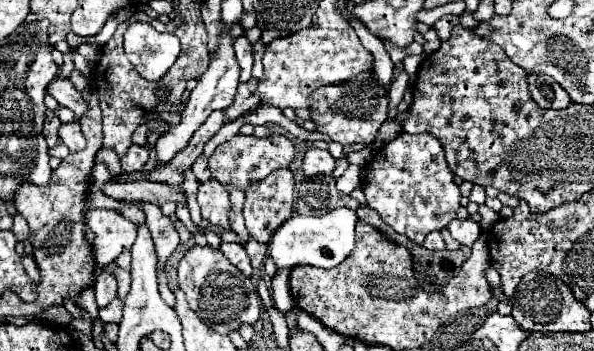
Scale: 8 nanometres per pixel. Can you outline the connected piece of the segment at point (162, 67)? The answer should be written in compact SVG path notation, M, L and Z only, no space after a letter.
M132 23L124 33L124 51L146 81L160 81L180 53L180 41L172 33L160 33L150 23Z

